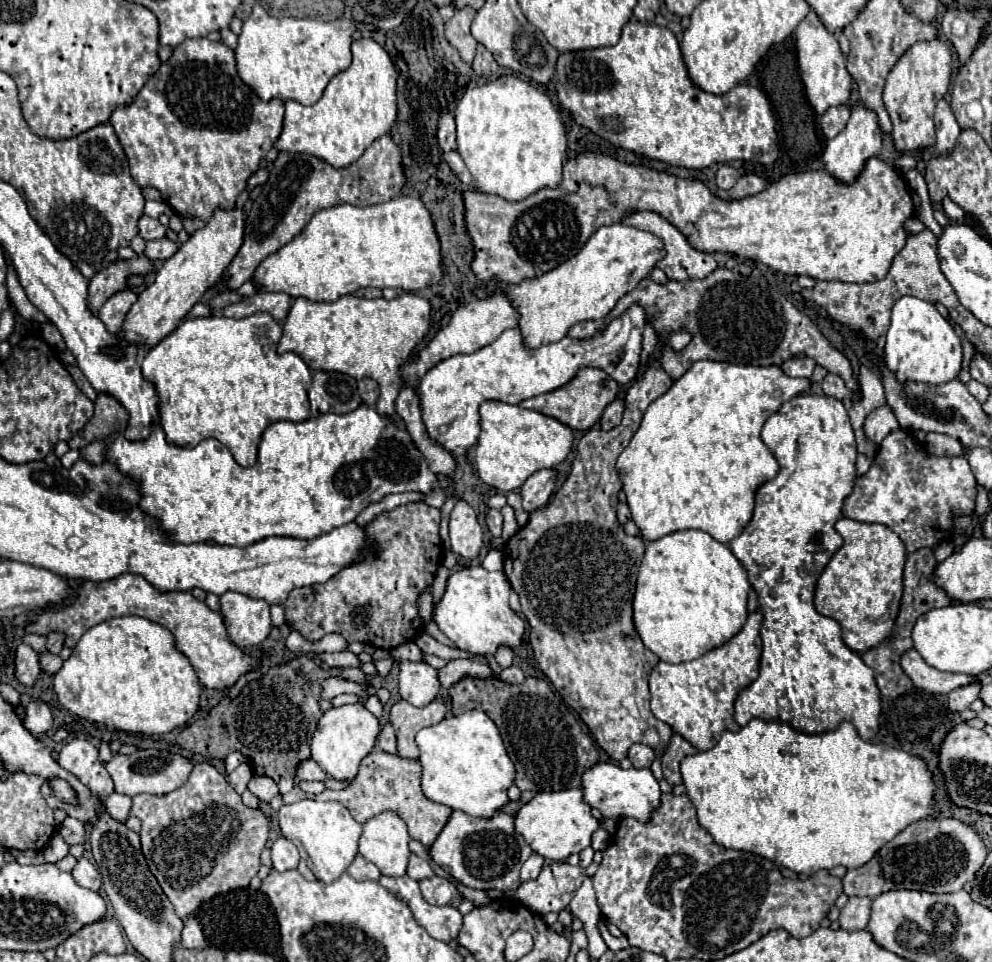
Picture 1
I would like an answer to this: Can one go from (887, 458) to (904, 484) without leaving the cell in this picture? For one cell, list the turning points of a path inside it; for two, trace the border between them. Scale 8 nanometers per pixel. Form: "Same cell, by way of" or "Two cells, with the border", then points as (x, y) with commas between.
Same cell, by way of (899, 469)

